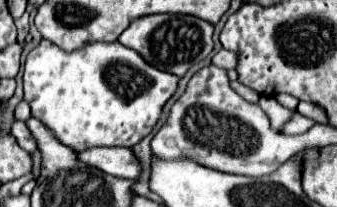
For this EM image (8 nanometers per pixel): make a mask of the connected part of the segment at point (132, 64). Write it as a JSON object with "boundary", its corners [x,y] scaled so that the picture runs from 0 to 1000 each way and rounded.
{"boundary":[[[125,193],[89,242],[71,300],[71,483],[89,502],[101,570],[125,580],[160,628],[160,657],[178,686],[231,734],[285,705],[392,715],[457,628],[481,560],[487,502],[522,444],[528,386],[528,367],[433,309],[409,251],[362,222],[356,203],[249,213],[249,232],[231,232],[231,251],[190,251],[178,222]]]}

